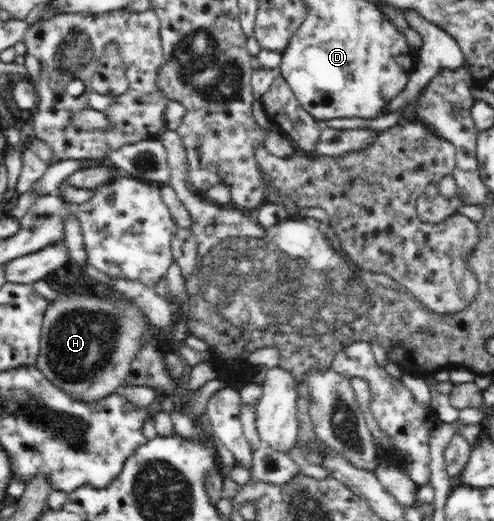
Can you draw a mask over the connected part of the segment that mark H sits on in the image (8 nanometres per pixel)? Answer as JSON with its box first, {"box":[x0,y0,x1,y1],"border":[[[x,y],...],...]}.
{"box":[36,293,151,402],"border":[[[67,293],[50,301],[45,309],[41,350],[36,368],[57,388],[69,393],[78,402],[97,402],[109,396],[126,383],[136,355],[144,348],[143,334],[151,328],[151,318],[141,309],[139,301],[127,294],[110,294],[102,297],[96,293]]]}

